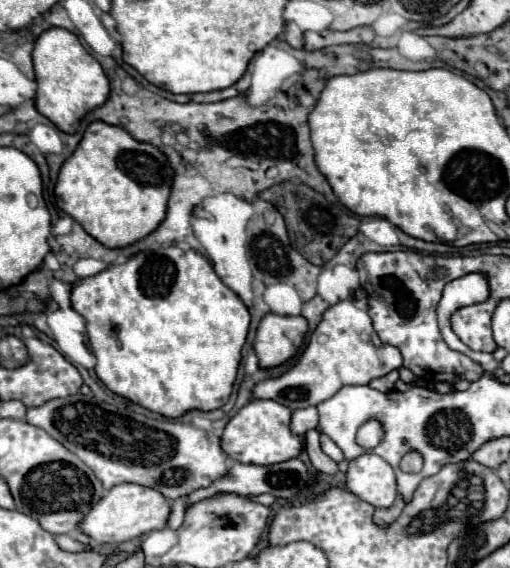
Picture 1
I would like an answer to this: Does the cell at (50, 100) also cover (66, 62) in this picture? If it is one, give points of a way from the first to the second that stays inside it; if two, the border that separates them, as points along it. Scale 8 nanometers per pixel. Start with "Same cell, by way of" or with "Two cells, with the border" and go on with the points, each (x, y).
Same cell, by way of (48, 93)

